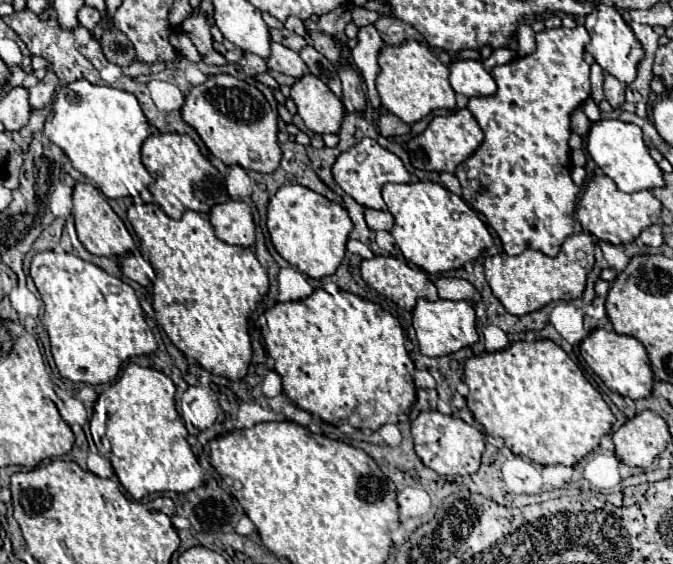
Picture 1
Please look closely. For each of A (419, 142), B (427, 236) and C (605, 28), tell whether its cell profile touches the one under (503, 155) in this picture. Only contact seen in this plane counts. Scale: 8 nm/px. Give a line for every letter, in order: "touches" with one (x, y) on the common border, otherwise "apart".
A: touches (482, 132)
B: touches (473, 209)
C: touches (589, 36)

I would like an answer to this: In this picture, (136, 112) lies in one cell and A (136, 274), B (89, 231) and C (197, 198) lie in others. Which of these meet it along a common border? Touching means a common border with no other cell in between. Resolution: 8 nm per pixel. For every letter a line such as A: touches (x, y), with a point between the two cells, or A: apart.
A: apart
B: touches (98, 188)
C: touches (142, 161)

